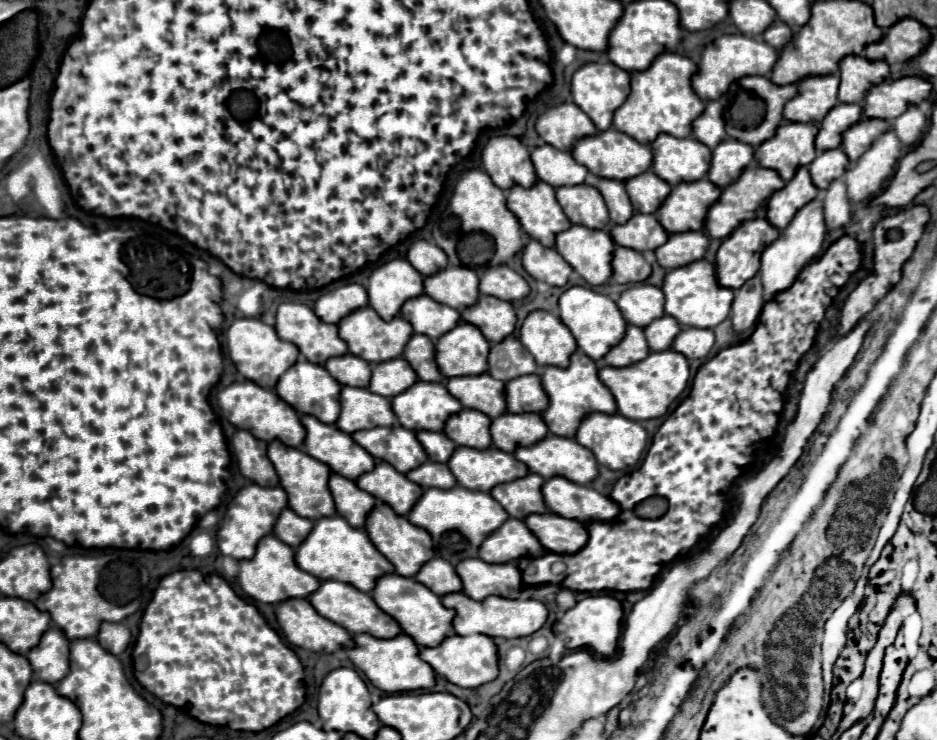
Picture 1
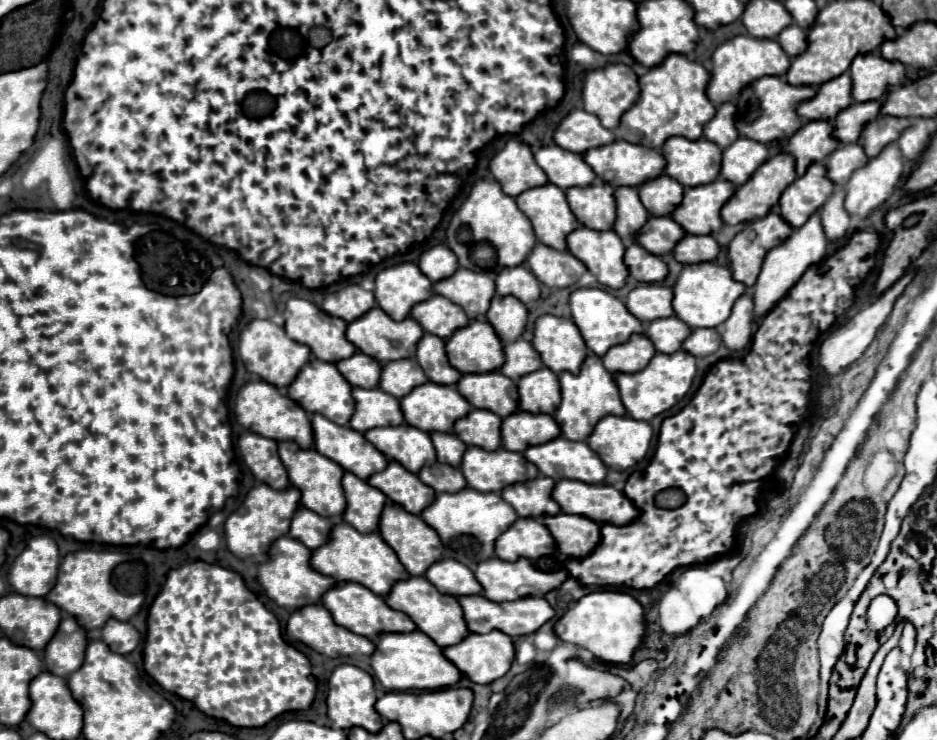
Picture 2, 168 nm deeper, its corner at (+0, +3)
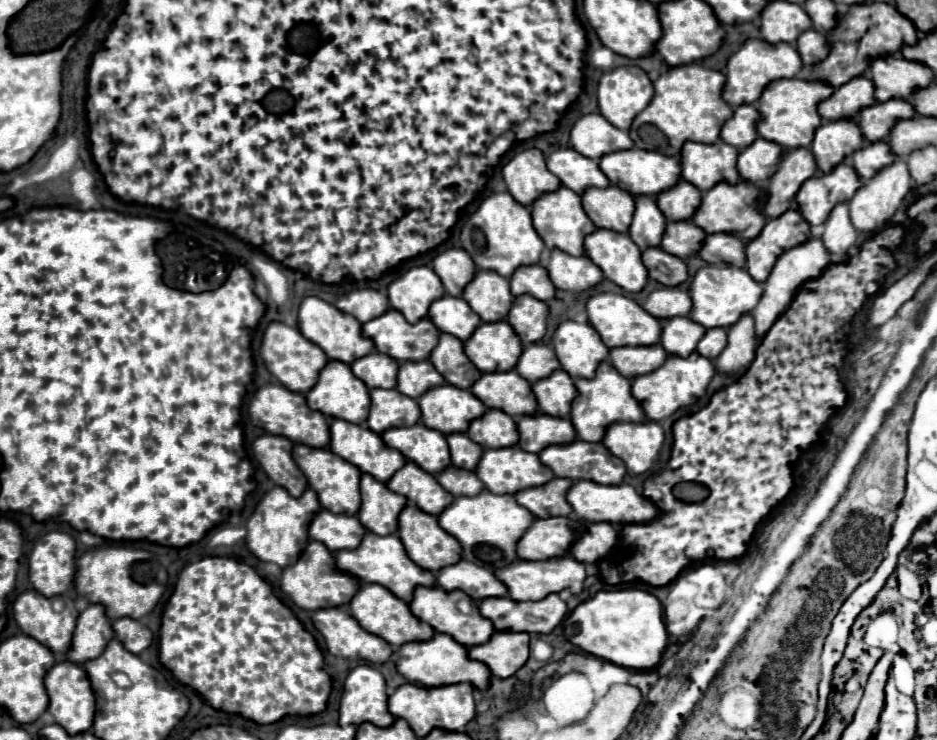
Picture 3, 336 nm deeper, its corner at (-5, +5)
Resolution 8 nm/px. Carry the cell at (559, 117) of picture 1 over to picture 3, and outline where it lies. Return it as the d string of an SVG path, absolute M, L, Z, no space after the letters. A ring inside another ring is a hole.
M591 113L573 125L571 145L585 157L601 159L601 155L607 155L609 151L623 151L635 143L629 139L627 131L617 129L603 115Z

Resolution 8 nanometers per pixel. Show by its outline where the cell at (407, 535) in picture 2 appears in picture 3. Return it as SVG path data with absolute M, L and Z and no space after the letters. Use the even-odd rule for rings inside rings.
M411 501L399 515L399 537L407 549L407 555L427 571L437 573L441 567L461 561L461 543L457 543L457 539L453 539L453 535L449 535L447 531L441 531L441 525L437 523L435 515L421 511Z

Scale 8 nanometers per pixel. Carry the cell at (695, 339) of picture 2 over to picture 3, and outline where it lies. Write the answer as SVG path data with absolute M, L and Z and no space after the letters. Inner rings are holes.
M707 329L705 337L697 345L697 353L705 355L707 359L717 359L719 353L725 349L727 343L727 329Z

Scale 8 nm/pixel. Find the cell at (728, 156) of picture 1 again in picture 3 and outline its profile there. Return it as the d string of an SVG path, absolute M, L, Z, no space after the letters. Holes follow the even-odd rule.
M757 137L747 149L739 153L737 169L741 179L759 183L759 181L769 181L769 175L777 171L777 163L781 161L783 147L777 143L769 143L767 139Z

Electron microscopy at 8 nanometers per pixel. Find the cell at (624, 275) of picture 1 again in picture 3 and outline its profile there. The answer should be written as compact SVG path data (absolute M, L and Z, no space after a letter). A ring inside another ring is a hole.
M651 247L643 251L643 263L649 271L649 277L667 285L667 287L677 287L687 279L687 265L675 257L663 251L661 247Z

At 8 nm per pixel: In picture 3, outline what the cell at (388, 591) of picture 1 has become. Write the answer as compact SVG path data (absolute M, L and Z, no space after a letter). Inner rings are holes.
M417 587L415 589L415 597L409 603L409 607L411 607L411 613L415 617L419 617L421 621L429 623L437 633L447 633L457 643L461 643L465 647L483 645L495 633L493 623L479 613L477 603L463 591L451 591L449 593L449 591L443 591L441 587Z

